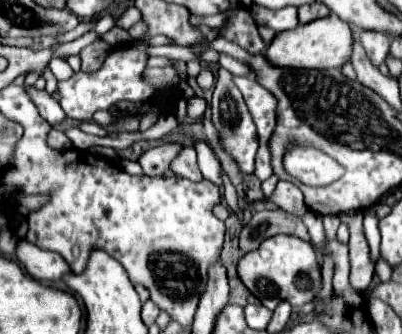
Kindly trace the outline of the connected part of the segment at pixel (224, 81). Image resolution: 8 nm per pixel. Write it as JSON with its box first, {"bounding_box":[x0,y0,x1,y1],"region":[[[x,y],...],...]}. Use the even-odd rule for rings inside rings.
{"bounding_box":[211,69,257,173],"region":[[[219,69],[211,109],[213,109],[213,123],[221,133],[223,145],[235,157],[235,161],[239,163],[243,173],[253,173],[253,163],[255,163],[255,153],[257,153],[255,123],[253,123],[253,117],[251,117],[245,101],[243,101],[243,95],[239,93],[239,89],[233,83],[233,75],[229,71],[225,71],[225,69]]]}

